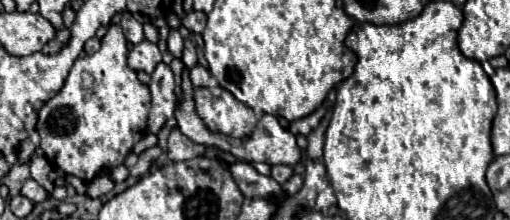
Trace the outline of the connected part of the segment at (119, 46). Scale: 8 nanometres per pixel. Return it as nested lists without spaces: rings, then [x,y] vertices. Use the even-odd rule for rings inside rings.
[[[111,24],[109,32],[101,38],[101,48],[91,56],[77,58],[63,88],[39,110],[37,132],[45,158],[51,166],[69,176],[79,176],[83,182],[91,182],[103,170],[123,164],[125,156],[147,132],[151,94],[139,82],[135,70],[129,68],[127,52],[127,38],[121,26]],[[83,72],[93,76],[91,88],[83,86]]]

